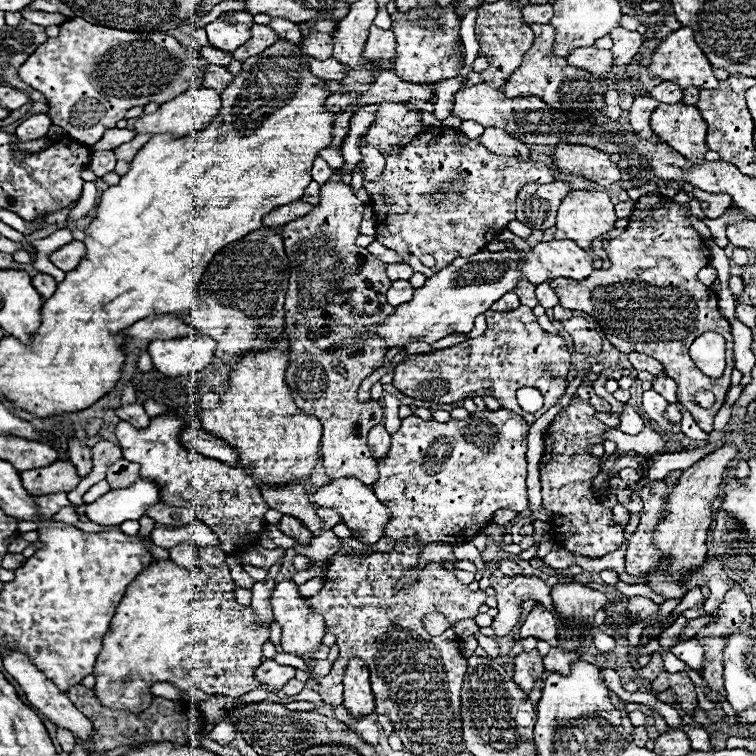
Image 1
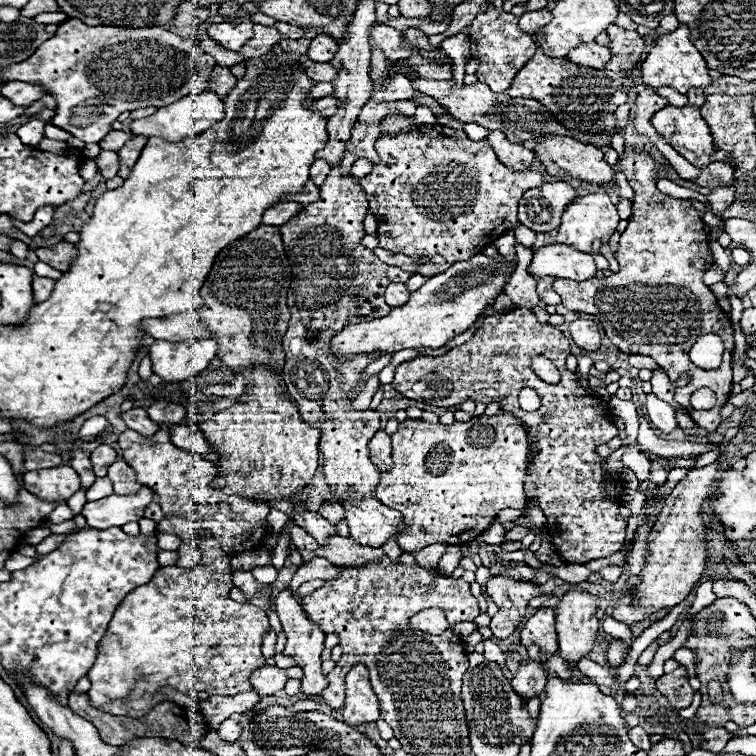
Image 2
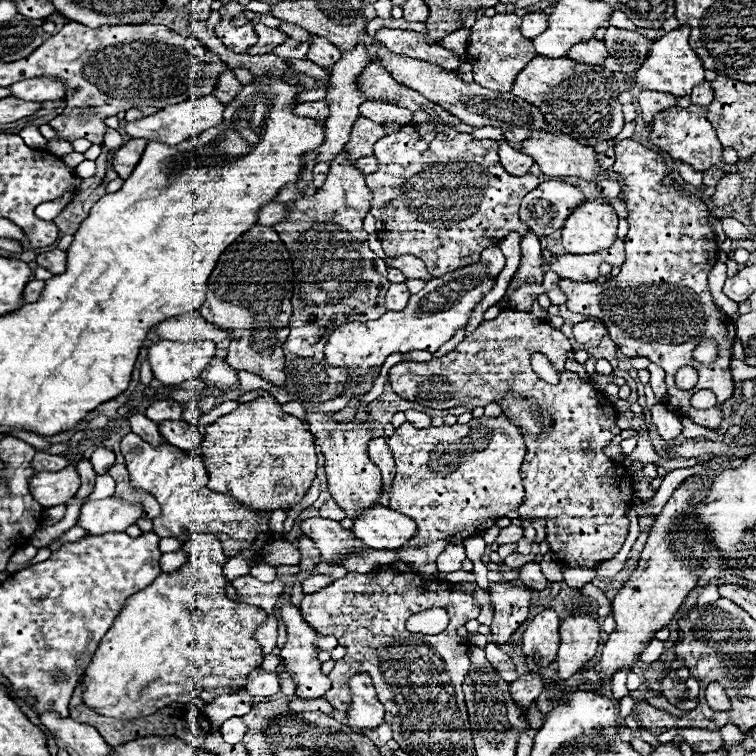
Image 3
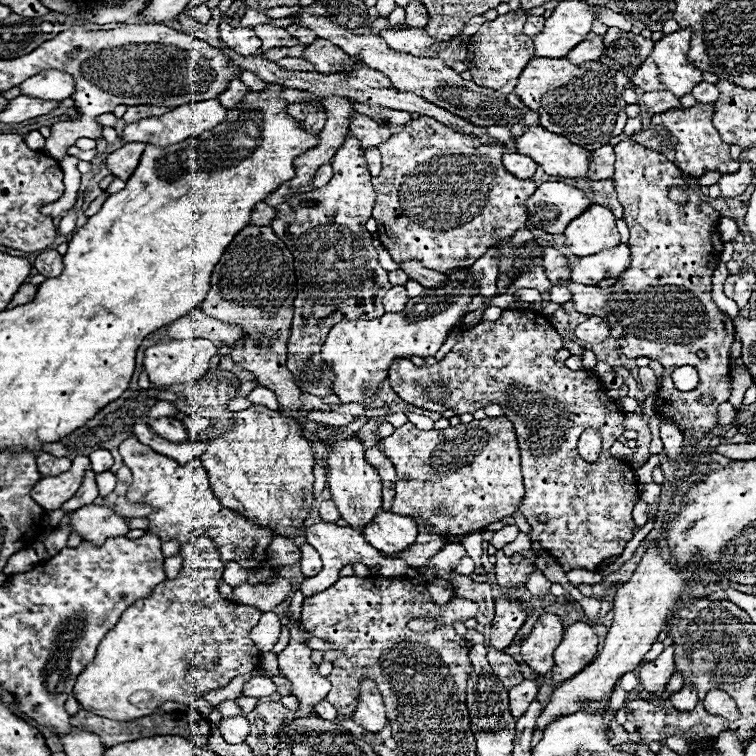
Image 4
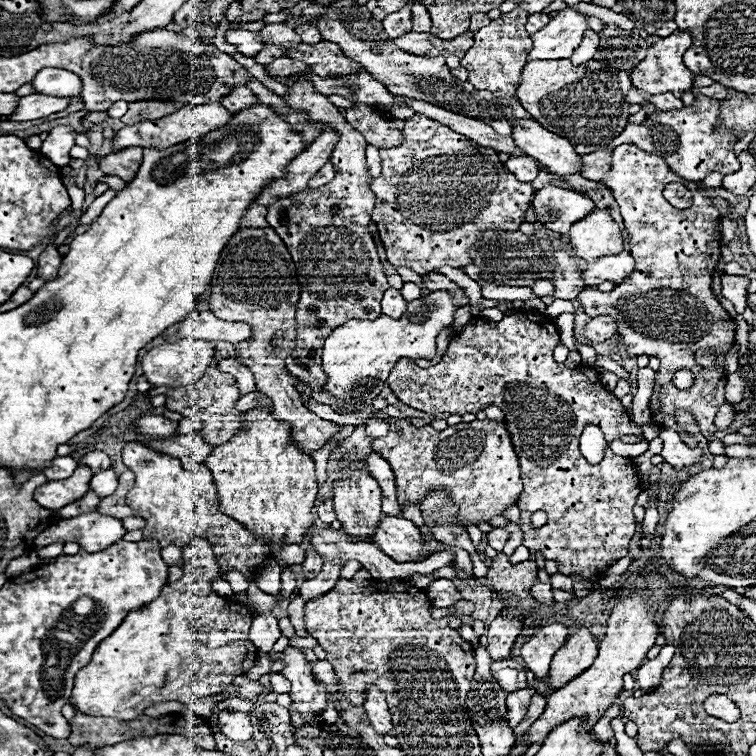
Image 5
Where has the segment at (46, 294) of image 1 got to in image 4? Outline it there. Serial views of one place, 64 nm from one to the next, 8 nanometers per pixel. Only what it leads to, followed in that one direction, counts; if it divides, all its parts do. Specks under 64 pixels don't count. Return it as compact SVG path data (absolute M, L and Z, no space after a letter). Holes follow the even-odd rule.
M22 284L22 286L20 286L20 290L14 294L14 298L10 300L8 308L10 308L10 306L22 306L22 304L30 302L30 300L34 298L36 290L38 290L38 288L36 288L36 286L32 286L32 284Z

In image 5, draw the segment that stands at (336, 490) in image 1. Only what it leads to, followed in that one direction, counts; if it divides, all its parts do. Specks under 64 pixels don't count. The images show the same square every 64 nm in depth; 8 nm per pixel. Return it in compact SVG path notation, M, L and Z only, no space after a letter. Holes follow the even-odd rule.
M386 516L380 522L372 542L396 562L422 562L432 556L420 528L396 516Z

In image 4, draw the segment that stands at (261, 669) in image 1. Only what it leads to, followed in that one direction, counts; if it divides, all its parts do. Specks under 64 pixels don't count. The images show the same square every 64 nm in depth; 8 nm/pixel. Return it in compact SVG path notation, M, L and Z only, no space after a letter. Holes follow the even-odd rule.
M254 676L250 678L244 688L242 688L242 696L252 696L252 698L262 698L262 696L270 696L276 692L276 686L270 678L266 676Z

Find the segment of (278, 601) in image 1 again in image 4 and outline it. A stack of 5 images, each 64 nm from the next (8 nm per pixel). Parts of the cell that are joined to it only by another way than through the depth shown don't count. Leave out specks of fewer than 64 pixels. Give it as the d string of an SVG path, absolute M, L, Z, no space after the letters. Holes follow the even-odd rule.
M290 622L290 644L278 654L280 674L292 682L292 696L300 702L294 718L314 714L314 706L322 702L330 690L330 682L318 676L318 666L310 660L310 648L304 644L306 638L310 638L310 634Z

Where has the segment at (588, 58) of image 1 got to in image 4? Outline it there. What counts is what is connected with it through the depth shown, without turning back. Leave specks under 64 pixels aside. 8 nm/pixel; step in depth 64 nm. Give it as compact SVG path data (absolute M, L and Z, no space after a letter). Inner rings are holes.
M592 32L578 46L574 46L574 50L570 50L570 54L566 58L574 64L584 64L584 62L590 62L590 60L598 60L602 56L602 50L604 50L602 36Z

